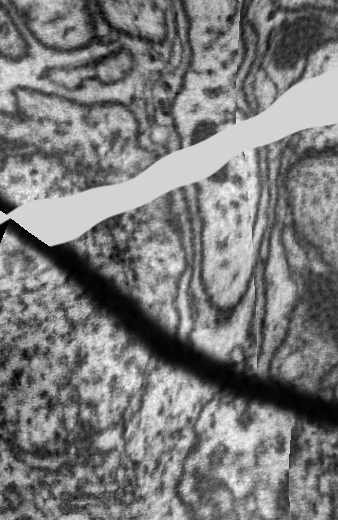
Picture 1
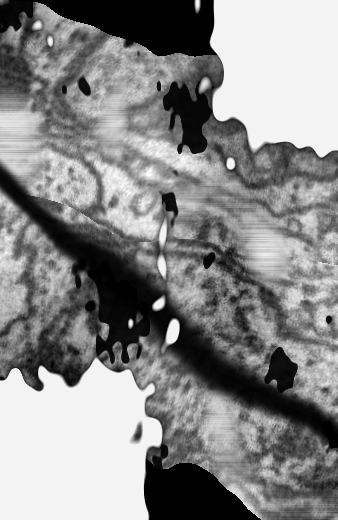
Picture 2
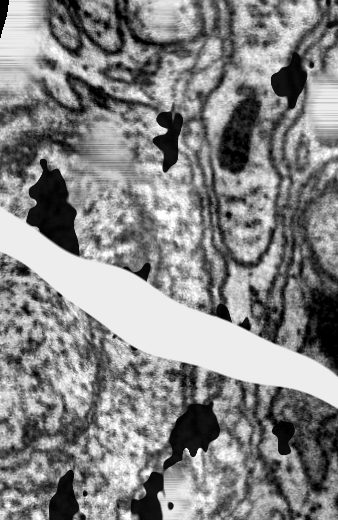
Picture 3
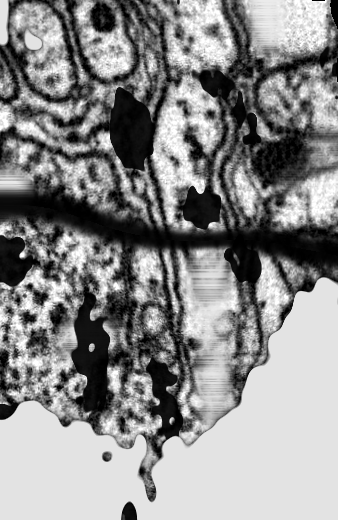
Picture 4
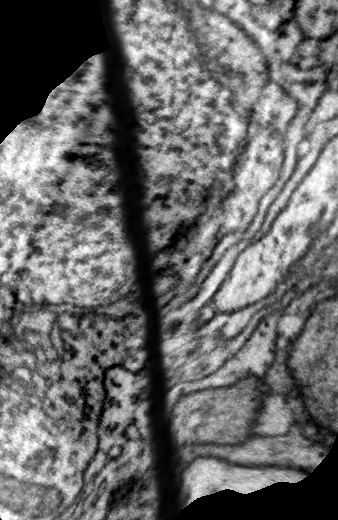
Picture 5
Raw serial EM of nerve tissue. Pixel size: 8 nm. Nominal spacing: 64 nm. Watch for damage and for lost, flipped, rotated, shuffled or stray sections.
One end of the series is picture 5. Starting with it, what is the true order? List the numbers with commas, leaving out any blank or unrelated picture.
5, 4, 1, 3, 2

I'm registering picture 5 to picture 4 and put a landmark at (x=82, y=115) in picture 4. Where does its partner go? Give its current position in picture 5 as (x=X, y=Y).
(x=309, y=64)

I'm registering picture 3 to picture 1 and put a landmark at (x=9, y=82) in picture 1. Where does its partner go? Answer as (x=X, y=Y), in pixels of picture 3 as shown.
(x=59, y=64)

